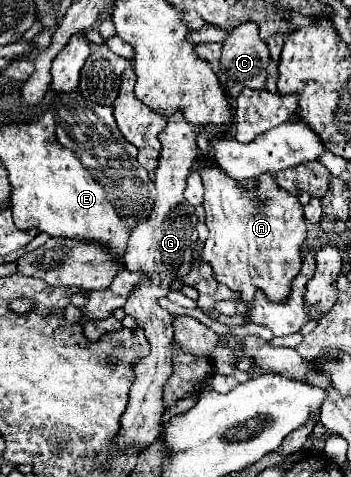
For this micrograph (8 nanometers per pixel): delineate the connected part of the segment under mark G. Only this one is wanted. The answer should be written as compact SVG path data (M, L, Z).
M173 114L167 122L167 128L159 134L159 140L161 140L161 156L159 156L159 166L155 170L155 186L157 186L157 200L155 200L155 206L153 206L153 212L151 216L141 222L129 236L129 246L127 246L127 254L123 258L123 264L127 270L131 272L141 272L149 278L149 282L141 282L133 292L131 296L127 298L125 302L125 314L135 318L137 324L145 330L145 336L149 340L149 346L151 346L151 354L147 358L141 358L133 370L135 370L135 382L131 386L131 392L129 392L129 404L127 404L127 410L123 412L121 416L121 430L119 434L115 436L115 448L117 450L127 450L129 446L133 448L147 448L151 446L157 438L159 438L159 430L161 430L161 416L163 416L163 386L167 382L167 378L171 376L173 372L173 352L171 352L171 346L173 346L173 316L163 310L157 300L167 296L169 290L171 290L171 284L179 280L179 276L187 276L189 270L191 270L191 264L193 264L193 246L197 242L197 216L195 216L195 208L189 206L183 198L183 192L185 192L185 182L187 182L187 176L191 172L191 166L193 162L197 160L197 140L195 140L195 126L187 124L187 120L183 118L183 114Z

